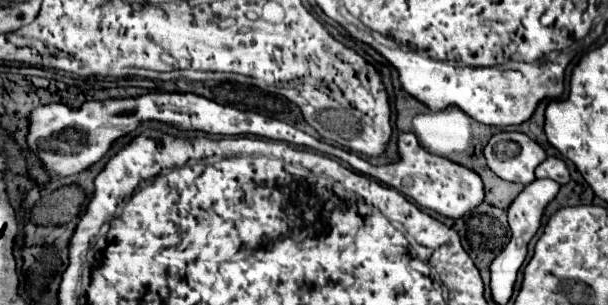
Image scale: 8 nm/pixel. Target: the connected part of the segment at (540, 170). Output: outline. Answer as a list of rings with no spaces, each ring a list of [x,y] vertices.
[[[549,156],[545,162],[541,162],[535,170],[537,178],[553,178],[559,184],[567,184],[569,182],[569,170],[565,160],[557,158],[557,156]]]

